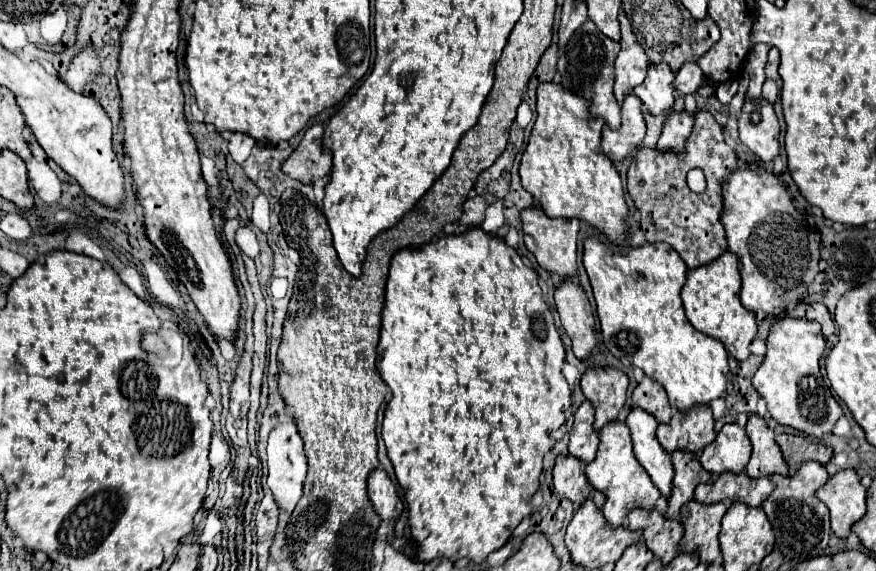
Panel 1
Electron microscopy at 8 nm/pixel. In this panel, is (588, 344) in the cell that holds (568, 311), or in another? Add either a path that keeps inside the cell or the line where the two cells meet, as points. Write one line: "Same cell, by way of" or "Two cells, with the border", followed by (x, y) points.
Same cell, by way of (567, 314)

